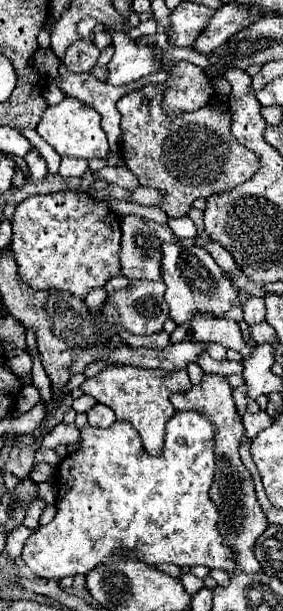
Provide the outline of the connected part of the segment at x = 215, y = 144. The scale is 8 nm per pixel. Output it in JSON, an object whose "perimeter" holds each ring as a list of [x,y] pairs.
{"perimeter":[[[149,84],[125,94],[117,102],[123,130],[121,156],[127,168],[139,178],[139,186],[155,188],[163,194],[157,208],[169,218],[181,218],[187,216],[193,200],[227,192],[251,180],[259,170],[259,156],[233,140],[229,132],[229,110],[205,106],[197,112],[165,116],[161,108],[163,90],[161,84]]]}

